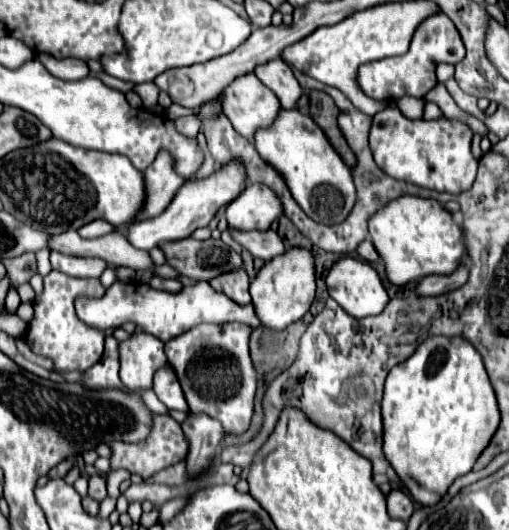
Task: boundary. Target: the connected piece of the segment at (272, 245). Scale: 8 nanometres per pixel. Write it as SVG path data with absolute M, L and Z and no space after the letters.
M229 227L233 241L237 241L243 249L247 249L253 257L263 261L271 261L279 253L285 253L285 245L275 231L237 231Z

